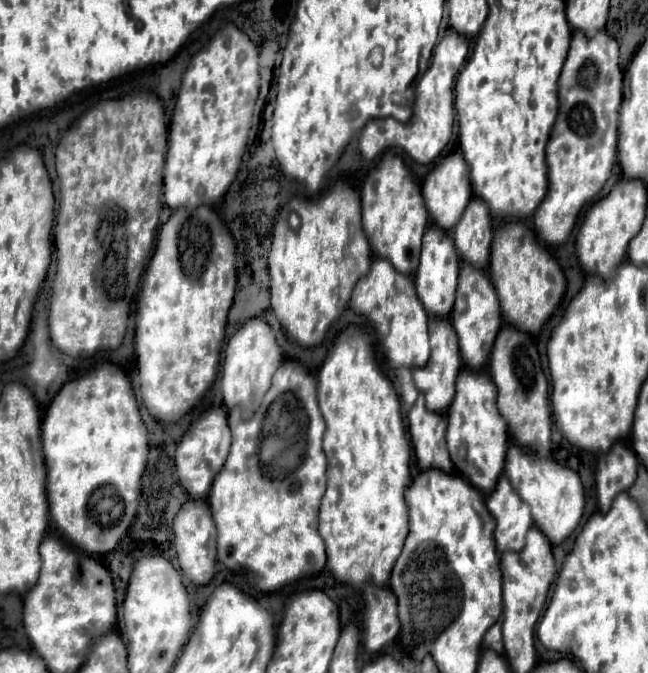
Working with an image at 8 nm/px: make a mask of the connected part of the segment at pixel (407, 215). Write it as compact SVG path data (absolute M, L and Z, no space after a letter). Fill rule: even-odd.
M384 155L380 163L366 175L362 185L362 223L372 245L372 253L388 259L396 271L412 275L420 257L422 233L428 227L428 211L410 169L400 155Z

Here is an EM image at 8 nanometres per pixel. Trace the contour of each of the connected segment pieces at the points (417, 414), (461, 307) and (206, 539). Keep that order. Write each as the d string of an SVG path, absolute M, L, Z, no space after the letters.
M420 393L408 415L410 437L418 465L422 469L438 467L446 473L454 471L446 449L446 415L426 407L426 395Z
M462 267L458 277L458 289L456 289L456 303L452 309L452 327L460 341L460 355L468 369L484 369L486 361L490 357L494 337L502 327L502 311L500 301L496 295L496 289L492 287L488 275L482 269L474 267Z
M186 499L178 515L174 517L172 531L174 531L174 547L182 573L196 585L208 583L214 575L214 561L216 561L216 527L208 503L204 499Z

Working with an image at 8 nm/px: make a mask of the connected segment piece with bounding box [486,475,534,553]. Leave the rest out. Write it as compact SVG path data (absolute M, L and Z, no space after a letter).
M502 475L494 491L486 495L486 507L496 519L494 539L498 551L520 551L520 547L524 547L526 531L528 527L532 527L534 521L528 511L528 505L514 491L506 475Z

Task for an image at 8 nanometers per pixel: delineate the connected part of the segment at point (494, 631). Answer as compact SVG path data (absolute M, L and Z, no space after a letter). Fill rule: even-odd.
M500 619L488 629L488 633L484 637L484 647L494 649L500 655L504 653L504 647L502 647L502 623L500 623Z

